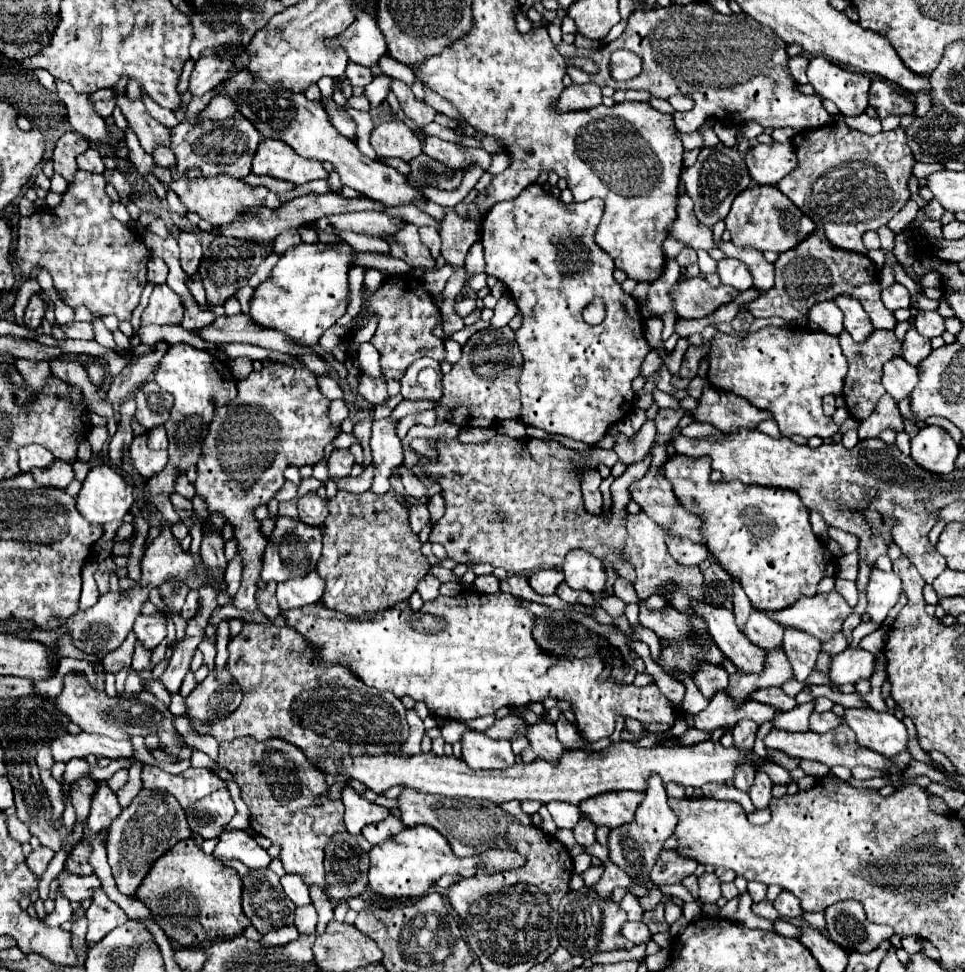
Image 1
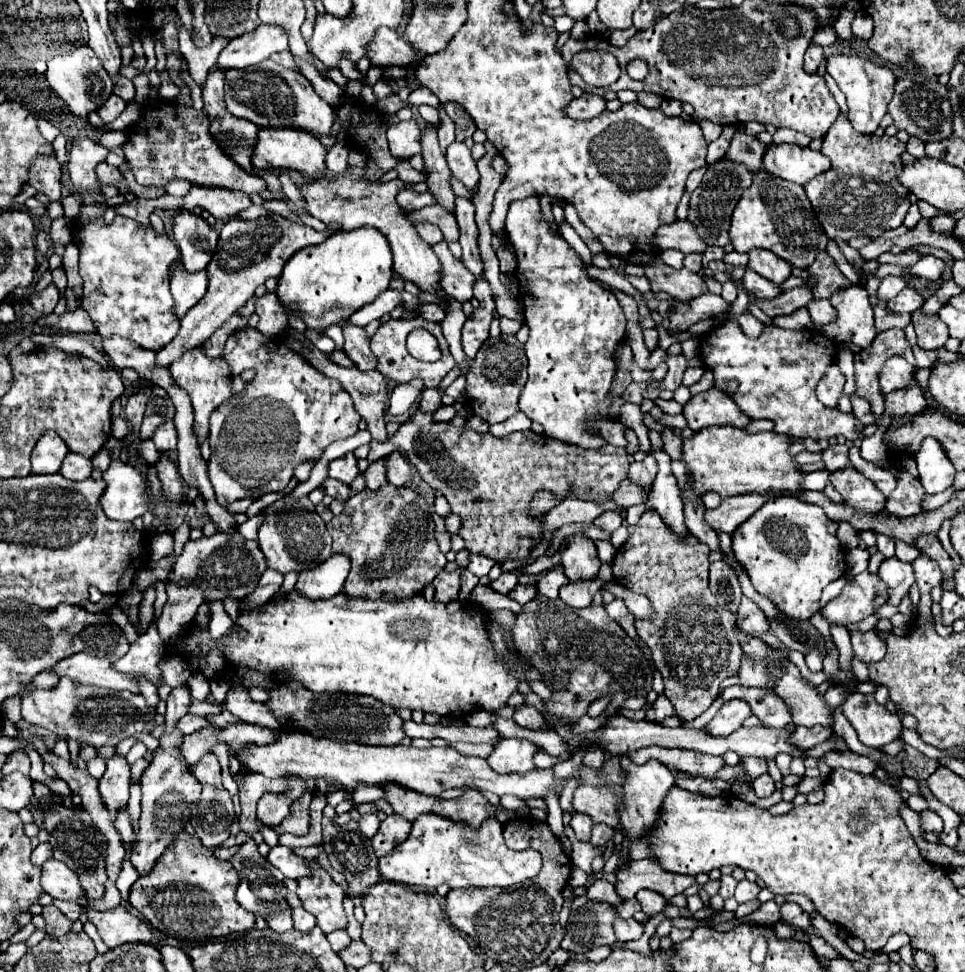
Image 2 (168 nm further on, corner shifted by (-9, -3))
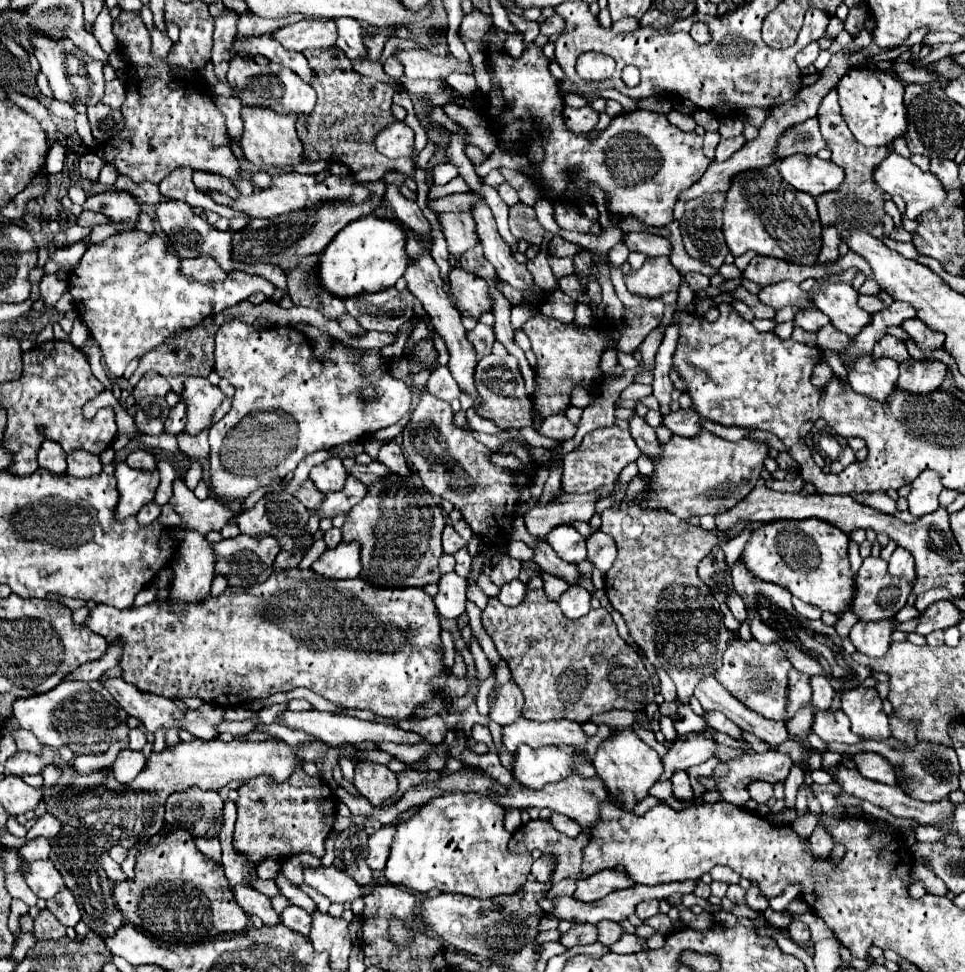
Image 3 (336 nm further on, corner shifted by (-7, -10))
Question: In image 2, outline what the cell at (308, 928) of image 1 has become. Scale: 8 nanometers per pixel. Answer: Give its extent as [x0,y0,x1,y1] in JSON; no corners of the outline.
[293,908,315,930]

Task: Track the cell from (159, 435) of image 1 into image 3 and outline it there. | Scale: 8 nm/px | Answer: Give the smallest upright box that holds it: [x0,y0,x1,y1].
[165,401,185,435]

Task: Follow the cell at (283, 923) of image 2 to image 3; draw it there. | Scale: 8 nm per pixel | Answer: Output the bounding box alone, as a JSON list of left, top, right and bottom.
[235,885,281,927]

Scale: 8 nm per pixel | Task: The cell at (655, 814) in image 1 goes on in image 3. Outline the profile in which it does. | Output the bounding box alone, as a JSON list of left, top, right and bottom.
[593,727,663,811]

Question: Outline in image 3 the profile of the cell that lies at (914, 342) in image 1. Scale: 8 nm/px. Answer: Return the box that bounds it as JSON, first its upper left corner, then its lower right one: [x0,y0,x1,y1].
[901,317,945,353]

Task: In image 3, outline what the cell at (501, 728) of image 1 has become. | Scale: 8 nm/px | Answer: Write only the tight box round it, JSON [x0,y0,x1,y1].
[277,711,425,745]

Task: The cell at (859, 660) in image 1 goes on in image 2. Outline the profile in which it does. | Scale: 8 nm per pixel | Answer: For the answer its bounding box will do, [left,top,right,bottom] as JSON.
[851,630,885,662]

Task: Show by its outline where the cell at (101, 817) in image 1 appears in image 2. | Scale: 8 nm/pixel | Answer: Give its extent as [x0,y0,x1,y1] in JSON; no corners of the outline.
[99,756,131,812]

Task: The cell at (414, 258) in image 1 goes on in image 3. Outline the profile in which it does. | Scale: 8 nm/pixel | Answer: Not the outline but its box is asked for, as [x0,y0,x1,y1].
[449,267,491,319]

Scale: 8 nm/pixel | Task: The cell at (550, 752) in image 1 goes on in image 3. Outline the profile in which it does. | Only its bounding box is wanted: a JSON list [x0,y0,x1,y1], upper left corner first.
[489,683,523,725]

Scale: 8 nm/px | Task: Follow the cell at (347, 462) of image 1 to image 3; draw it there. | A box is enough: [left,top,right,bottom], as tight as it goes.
[309,457,347,493]

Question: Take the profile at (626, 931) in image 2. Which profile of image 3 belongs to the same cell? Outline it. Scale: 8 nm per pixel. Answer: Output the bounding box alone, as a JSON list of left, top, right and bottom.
[597,921,625,947]

